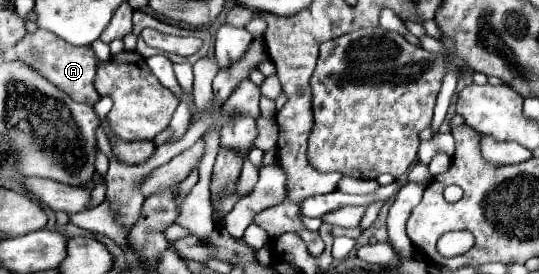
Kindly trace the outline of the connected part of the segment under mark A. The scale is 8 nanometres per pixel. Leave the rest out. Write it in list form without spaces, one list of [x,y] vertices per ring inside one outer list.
[[[38,28],[36,32],[28,32],[16,44],[16,54],[18,54],[18,60],[22,60],[28,66],[32,66],[42,78],[52,82],[62,92],[66,92],[72,100],[82,102],[82,104],[90,104],[90,106],[94,106],[100,100],[100,94],[94,88],[98,58],[94,54],[92,46],[74,48],[72,44],[64,44],[64,40],[60,40],[52,32]]]

